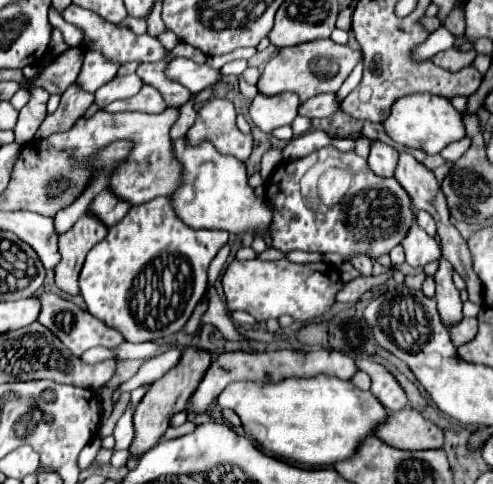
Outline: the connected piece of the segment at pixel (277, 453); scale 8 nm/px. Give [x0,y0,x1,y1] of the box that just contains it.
[218,375,388,467]

